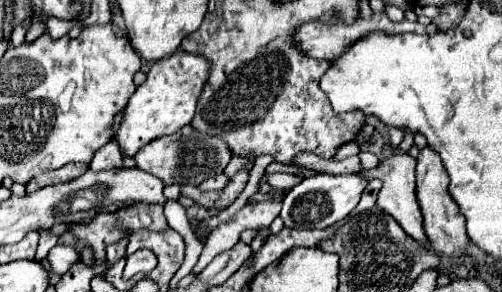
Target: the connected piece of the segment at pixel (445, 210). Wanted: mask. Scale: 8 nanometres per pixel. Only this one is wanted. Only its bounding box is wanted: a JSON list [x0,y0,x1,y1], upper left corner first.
[417,147,469,257]

